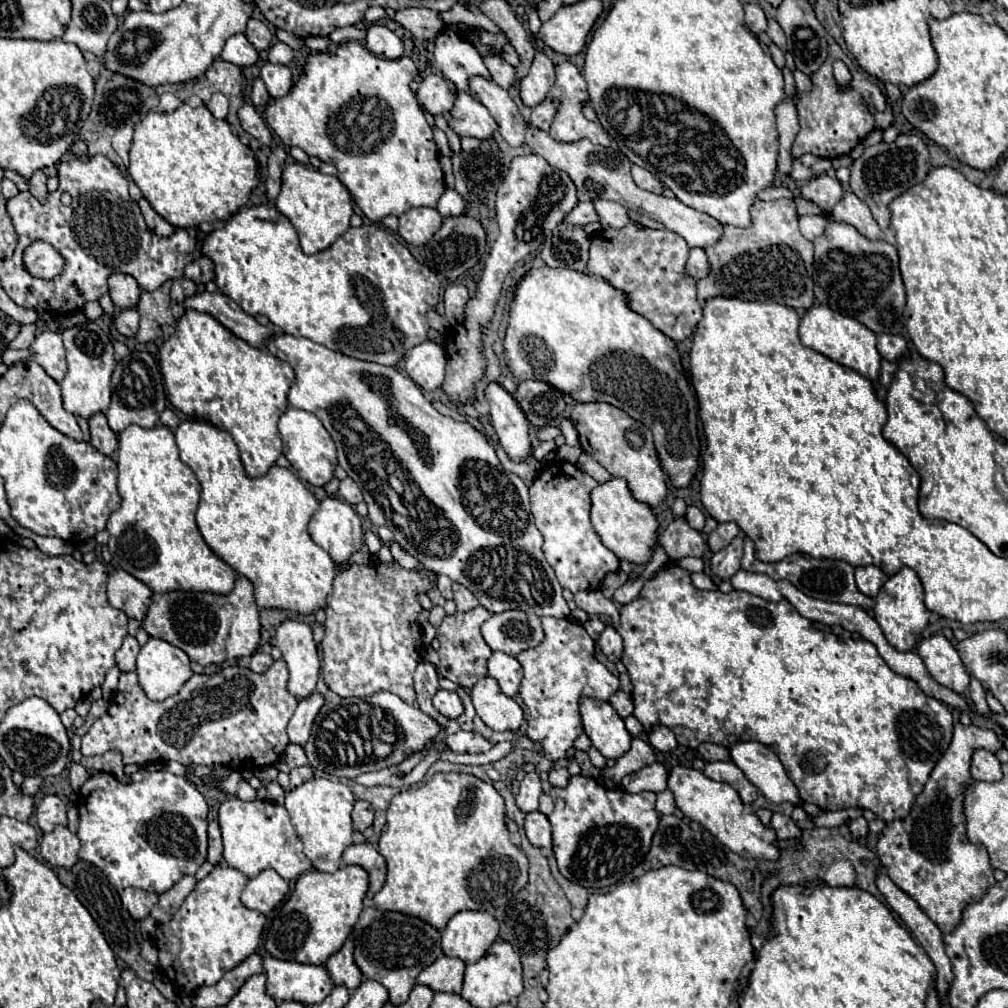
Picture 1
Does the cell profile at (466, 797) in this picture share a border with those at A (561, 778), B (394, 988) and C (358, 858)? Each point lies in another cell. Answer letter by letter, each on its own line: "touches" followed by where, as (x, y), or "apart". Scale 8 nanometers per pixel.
A: apart
B: touches (409, 915)
C: touches (385, 874)

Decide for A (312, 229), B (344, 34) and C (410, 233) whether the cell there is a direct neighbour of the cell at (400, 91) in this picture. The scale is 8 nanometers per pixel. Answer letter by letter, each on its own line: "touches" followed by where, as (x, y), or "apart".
A: touches (346, 188)
B: touches (350, 41)
C: touches (417, 207)

